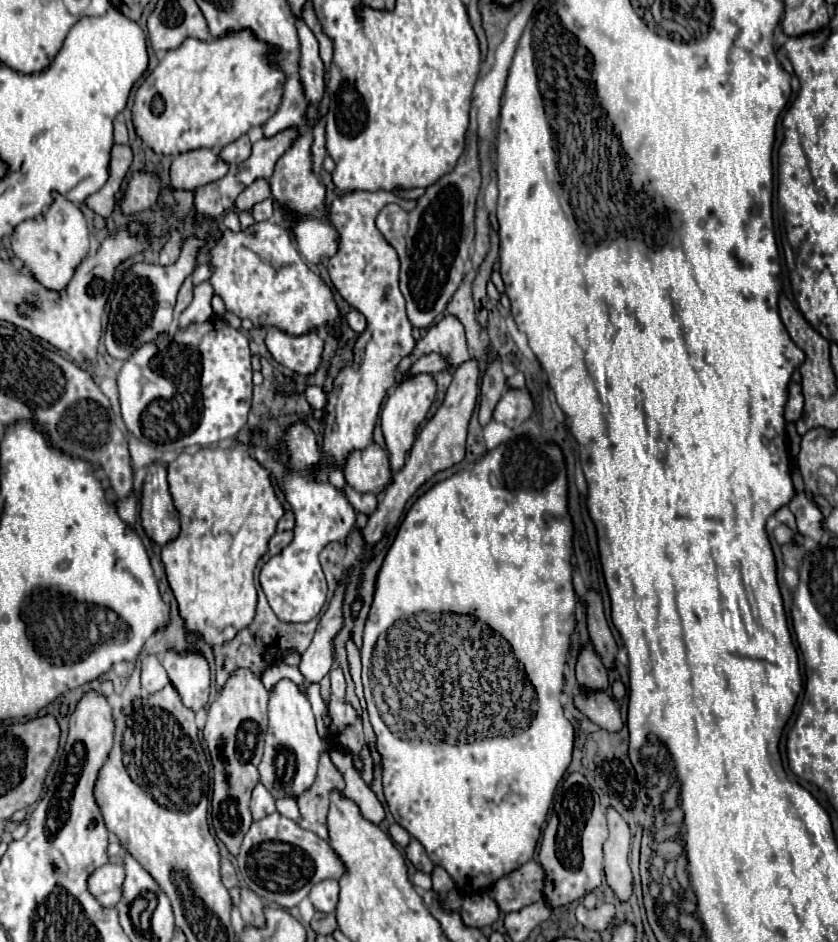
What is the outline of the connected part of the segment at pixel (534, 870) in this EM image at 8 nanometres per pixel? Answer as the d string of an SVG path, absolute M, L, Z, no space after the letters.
M528 861L516 871L500 877L492 887L490 895L500 903L500 911L510 913L528 907L542 899L544 871L536 861Z

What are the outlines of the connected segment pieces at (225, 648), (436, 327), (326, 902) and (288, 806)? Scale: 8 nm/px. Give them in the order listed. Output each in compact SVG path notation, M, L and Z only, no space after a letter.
M284 531L284 533L274 533L274 535L272 535L270 545L268 545L268 551L266 551L266 555L258 561L254 571L255 587L258 593L254 621L250 623L250 627L238 631L238 635L236 635L232 641L226 641L224 645L220 645L220 647L214 649L214 655L216 655L216 683L218 683L220 687L226 683L228 675L230 675L232 671L236 671L236 667L248 667L248 669L256 671L256 675L260 675L280 653L288 651L290 647L296 647L300 653L304 653L304 651L308 649L312 637L314 637L316 625L318 625L318 621L320 621L320 615L316 615L316 617L314 617L310 623L306 623L306 625L282 623L282 621L274 615L274 611L272 611L259 582L260 569L264 563L266 563L270 557L274 557L278 551L282 551L286 545L290 544L292 539L293 531Z
M444 315L438 323L428 327L426 335L416 341L416 347L408 357L398 363L398 373L404 375L411 365L422 355L436 352L448 357L452 369L456 369L464 359L468 359L468 347L464 337L464 325L456 315Z
M326 879L326 881L320 881L318 885L312 887L310 891L310 901L312 905L322 911L322 913L334 913L336 909L336 903L338 903L338 881L334 879Z
M282 797L282 799L278 799L278 801L276 801L276 809L278 809L282 815L286 815L286 817L290 817L290 819L294 819L294 821L300 819L300 813L298 813L296 799L294 799L294 797Z

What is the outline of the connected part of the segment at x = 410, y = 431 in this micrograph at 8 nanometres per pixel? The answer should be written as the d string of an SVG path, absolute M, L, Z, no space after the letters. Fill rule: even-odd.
M430 373L408 375L396 387L392 387L388 391L386 403L380 413L380 421L382 421L382 431L386 437L388 451L390 451L392 471L398 471L404 467L404 461L408 457L408 449L414 443L414 431L426 419L426 413L434 401L434 397L436 397L436 381L434 381L434 375L430 375Z

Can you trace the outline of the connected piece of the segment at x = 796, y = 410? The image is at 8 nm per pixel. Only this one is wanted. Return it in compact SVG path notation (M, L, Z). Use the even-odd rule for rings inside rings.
M790 383L788 385L788 401L786 401L786 407L784 407L786 421L796 421L802 415L802 407L804 407L802 389L800 389L798 383Z

